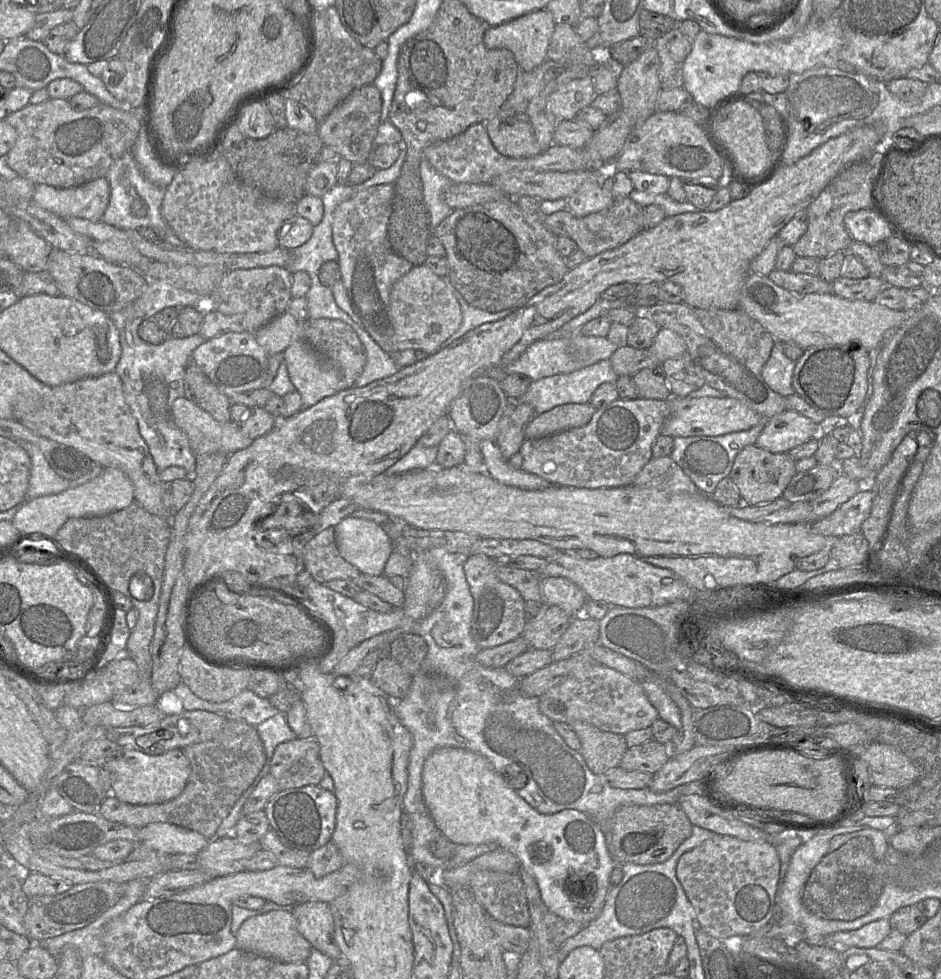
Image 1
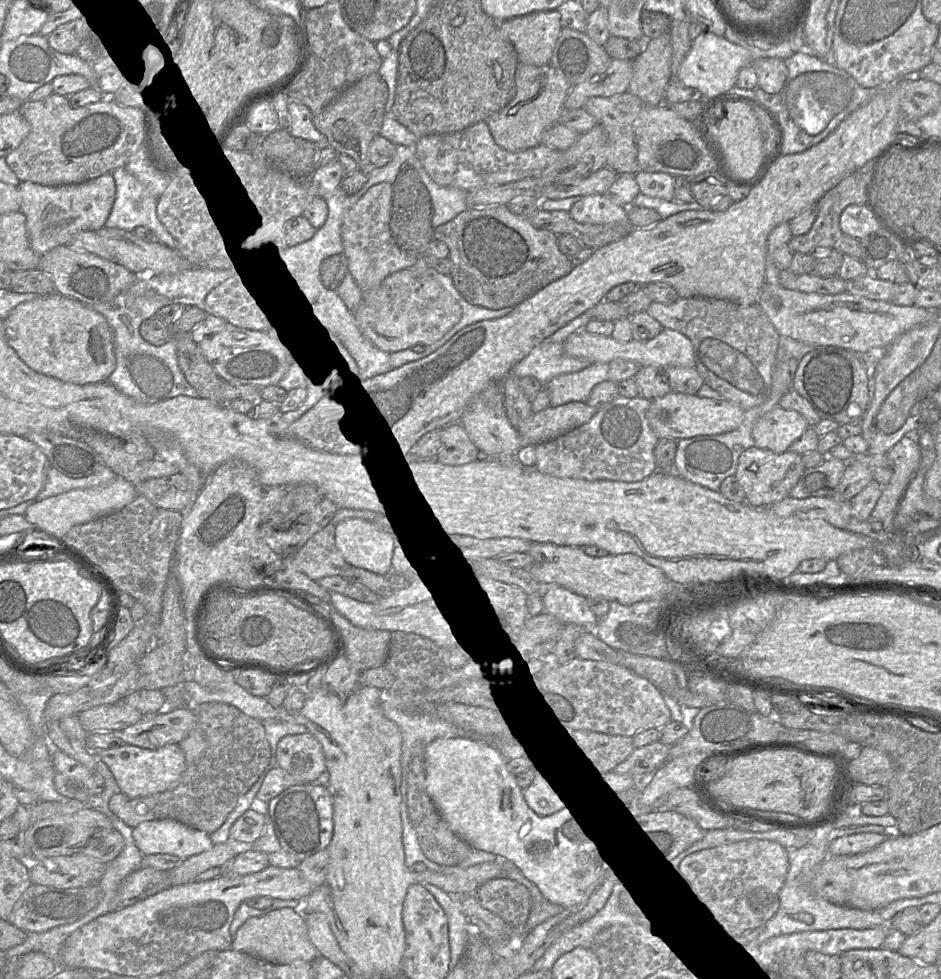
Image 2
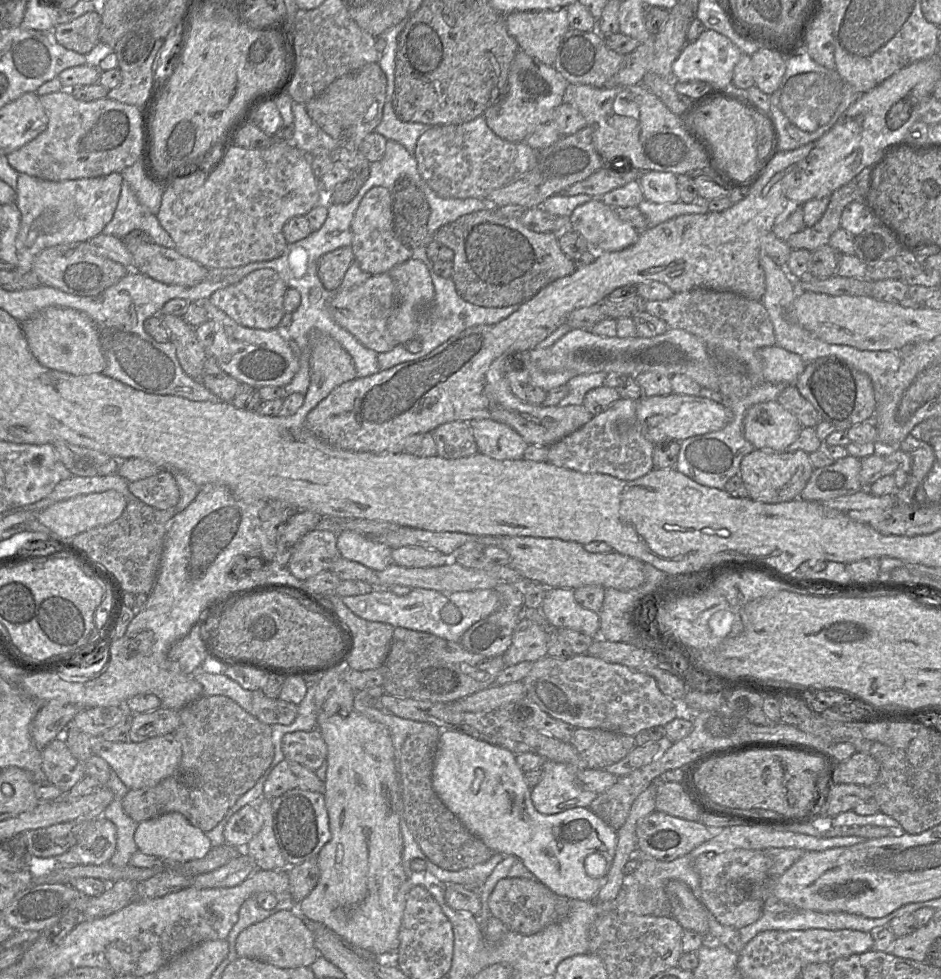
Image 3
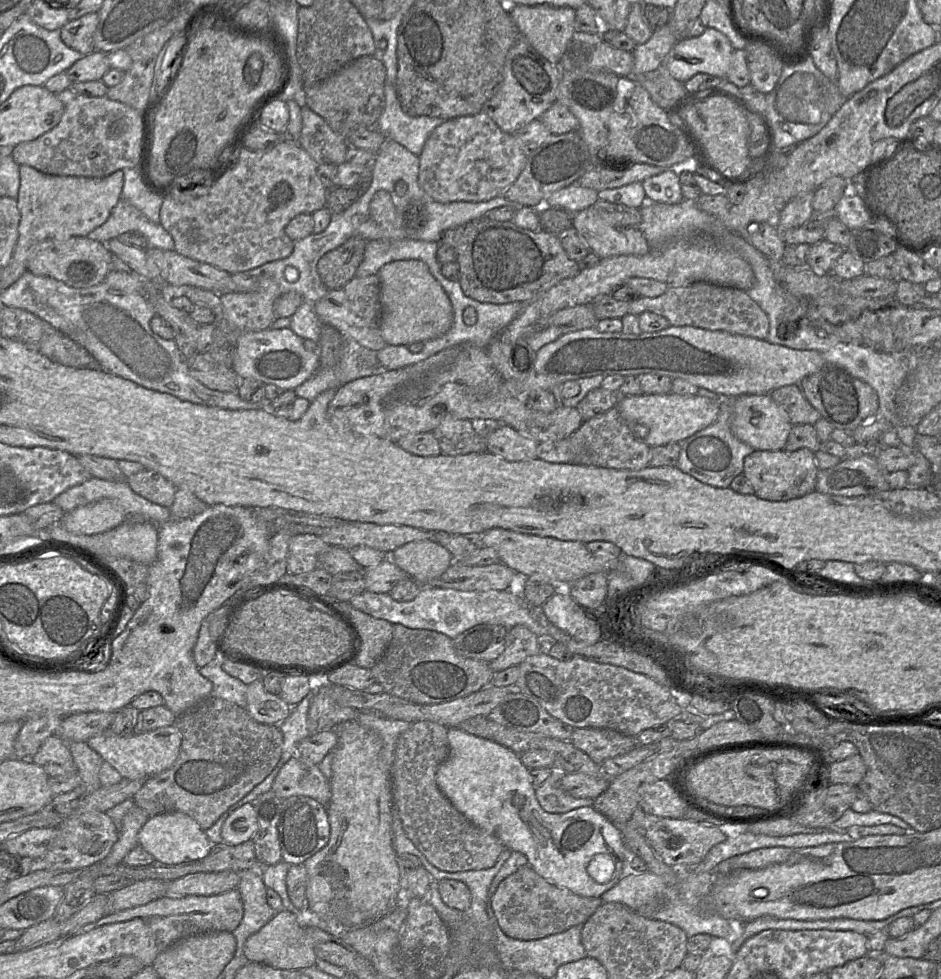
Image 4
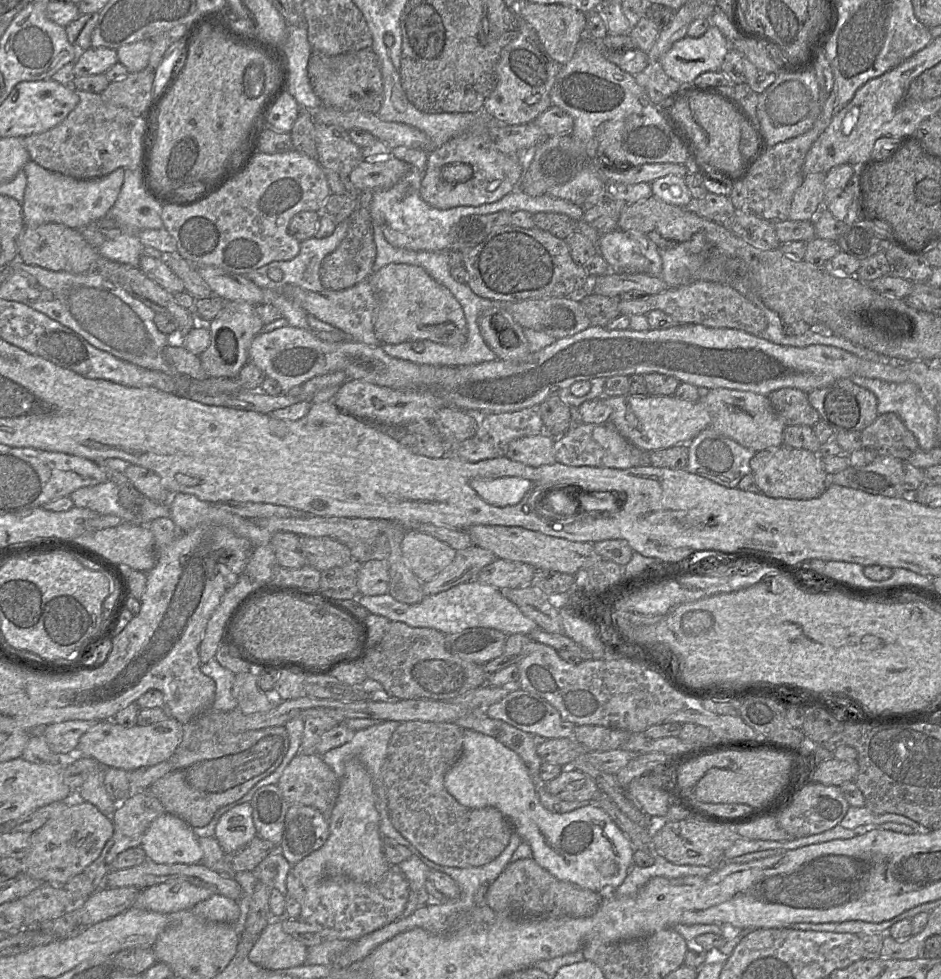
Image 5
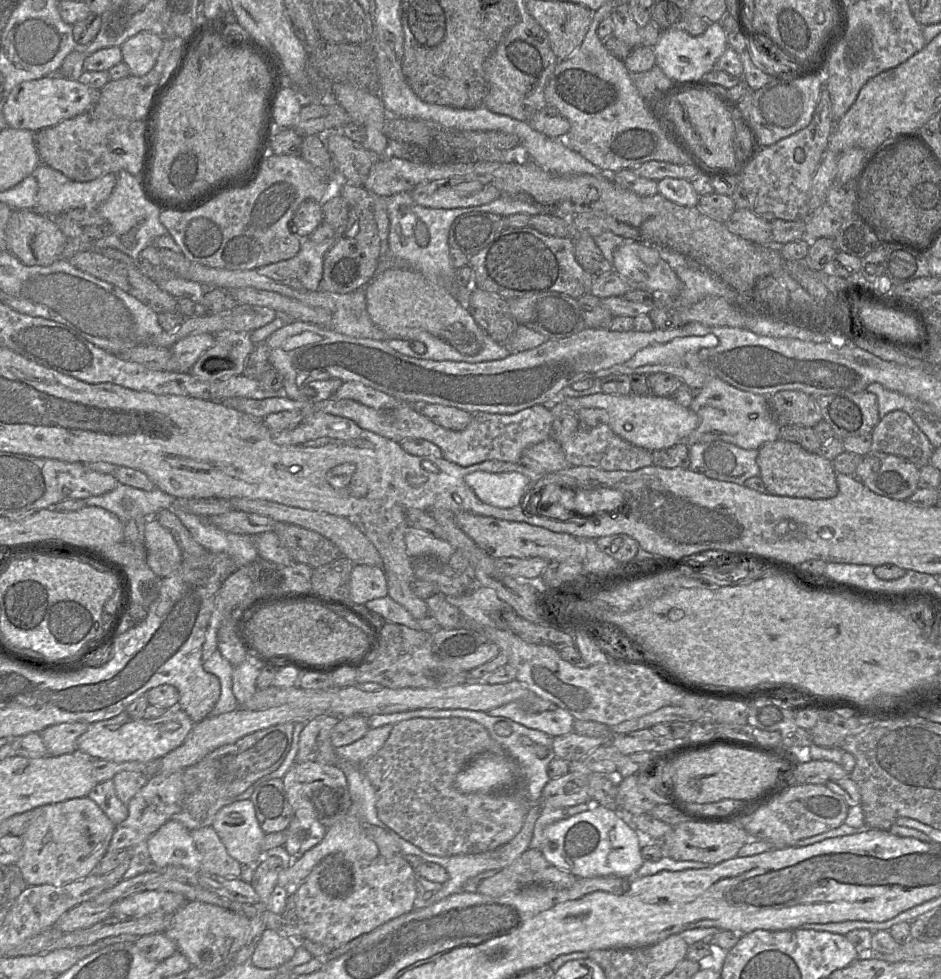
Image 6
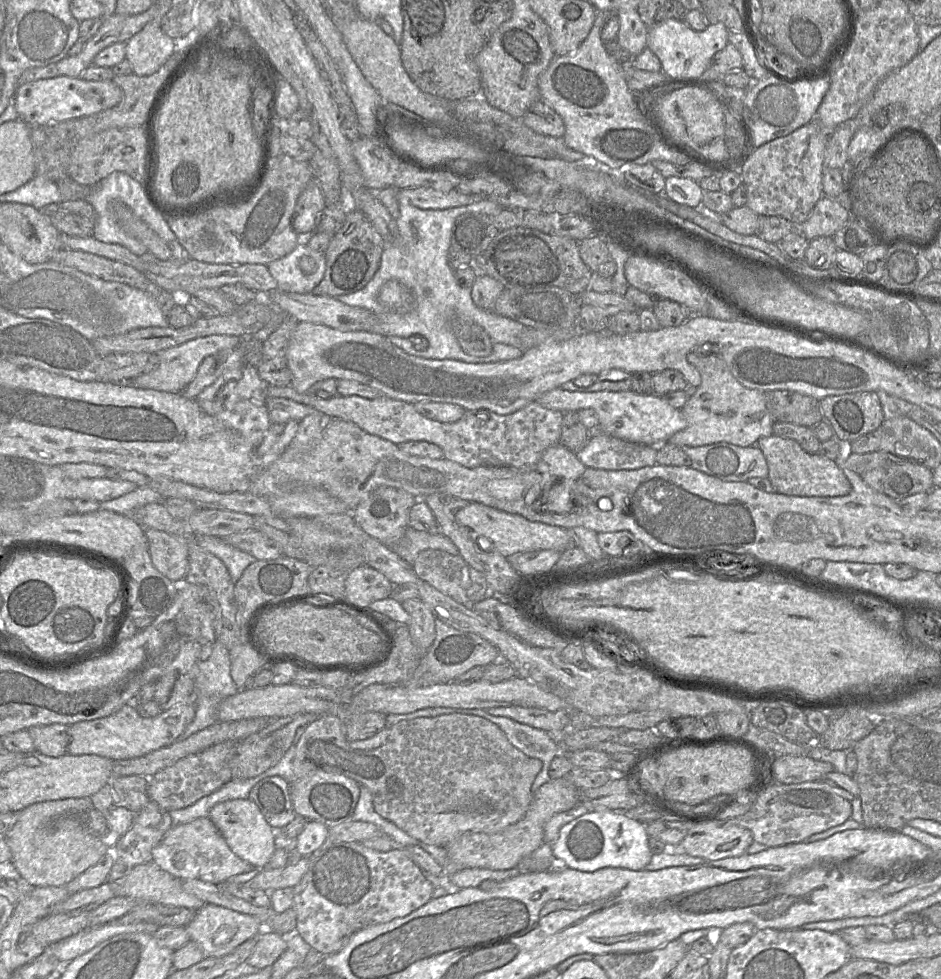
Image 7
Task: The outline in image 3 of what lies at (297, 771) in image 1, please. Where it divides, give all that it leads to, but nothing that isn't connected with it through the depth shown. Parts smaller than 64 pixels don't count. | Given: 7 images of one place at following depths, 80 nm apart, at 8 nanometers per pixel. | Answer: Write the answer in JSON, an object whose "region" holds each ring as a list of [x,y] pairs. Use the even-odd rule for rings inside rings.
{"region":[[[318,729],[287,733],[282,738],[285,759],[316,771],[327,758],[327,745]]]}

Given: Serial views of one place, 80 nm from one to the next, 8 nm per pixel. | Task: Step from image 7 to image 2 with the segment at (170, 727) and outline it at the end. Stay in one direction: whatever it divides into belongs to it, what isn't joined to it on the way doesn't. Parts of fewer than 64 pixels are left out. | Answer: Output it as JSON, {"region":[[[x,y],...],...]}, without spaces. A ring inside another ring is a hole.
{"region":[[[123,743],[114,748],[94,751],[98,759],[112,772],[120,792],[129,797],[145,797],[174,787],[185,768],[185,755],[179,744],[167,744],[157,749],[146,749]]]}

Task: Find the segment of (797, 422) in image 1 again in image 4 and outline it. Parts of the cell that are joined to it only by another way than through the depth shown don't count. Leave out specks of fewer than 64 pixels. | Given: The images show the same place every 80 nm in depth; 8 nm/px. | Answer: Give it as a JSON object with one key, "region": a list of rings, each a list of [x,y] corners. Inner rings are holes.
{"region":[[[745,394],[734,397],[731,420],[732,433],[754,450],[777,451],[785,447],[793,424],[770,394]]]}

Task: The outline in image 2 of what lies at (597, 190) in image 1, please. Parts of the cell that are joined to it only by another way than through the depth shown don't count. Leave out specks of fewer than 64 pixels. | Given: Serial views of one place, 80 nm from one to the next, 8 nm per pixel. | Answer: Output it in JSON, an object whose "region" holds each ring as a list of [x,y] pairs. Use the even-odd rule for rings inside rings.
{"region":[[[602,194],[580,197],[569,214],[574,221],[582,224],[628,222],[627,207],[614,204]]]}

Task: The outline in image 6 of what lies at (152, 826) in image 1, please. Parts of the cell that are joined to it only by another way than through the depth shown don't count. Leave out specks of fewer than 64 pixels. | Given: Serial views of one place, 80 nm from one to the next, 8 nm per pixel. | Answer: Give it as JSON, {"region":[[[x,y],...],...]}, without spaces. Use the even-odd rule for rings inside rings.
{"region":[[[170,819],[147,839],[148,851],[156,868],[181,866],[200,870],[201,856],[190,831],[180,822]]]}

